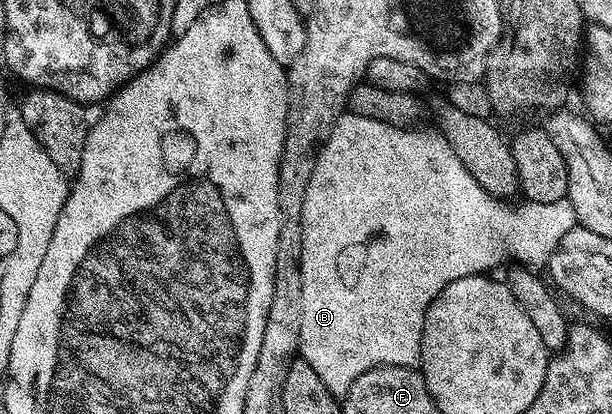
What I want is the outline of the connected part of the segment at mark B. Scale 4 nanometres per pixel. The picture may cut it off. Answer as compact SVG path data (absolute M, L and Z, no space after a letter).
M344 114L339 117L338 122L333 126L333 130L323 142L323 147L319 149L319 157L315 160L313 166L313 178L309 178L309 182L305 186L305 202L301 206L301 338L299 339L298 355L305 362L309 362L309 366L313 366L313 370L321 377L321 382L325 382L325 390L329 390L336 396L342 398L347 395L349 386L353 386L353 382L357 382L357 378L361 378L361 374L365 374L371 368L379 368L383 364L392 364L393 366L401 366L402 368L410 368L419 364L419 355L423 349L423 327L425 326L425 314L429 310L429 306L433 302L433 298L437 298L437 294L441 294L441 290L445 290L445 286L449 286L449 282L457 282L457 278L465 278L476 274L483 274L488 271L487 267L495 260L495 252L491 249L491 240L515 240L515 252L520 256L524 265L530 266L532 269L539 270L543 264L546 265L550 261L553 250L557 248L561 242L561 238L565 238L565 234L569 234L569 230L573 230L577 226L575 219L575 211L573 206L566 200L558 200L557 202L545 202L544 204L532 204L530 202L519 202L516 208L506 208L506 203L500 202L496 197L489 195L486 190L479 185L477 178L473 178L473 174L469 174L469 170L461 162L461 158L457 158L457 154L449 146L449 142L438 131L432 132L415 132L414 127L398 128L389 122L381 122L377 118L361 118L360 116L352 116Z

